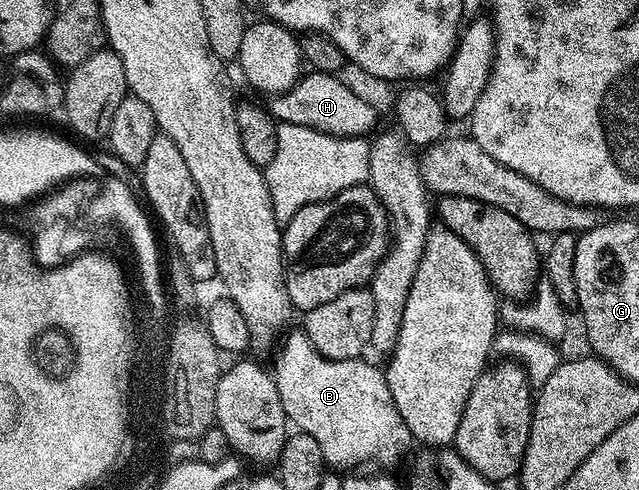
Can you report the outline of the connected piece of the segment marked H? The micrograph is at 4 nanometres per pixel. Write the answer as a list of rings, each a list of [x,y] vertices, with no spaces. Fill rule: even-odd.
[[[309,71],[301,75],[290,90],[281,92],[271,97],[270,111],[272,119],[281,124],[293,124],[294,126],[306,126],[315,132],[321,132],[327,136],[338,136],[341,138],[364,138],[367,132],[376,124],[376,112],[351,88],[348,84],[340,81],[339,75],[331,76],[325,72]]]

